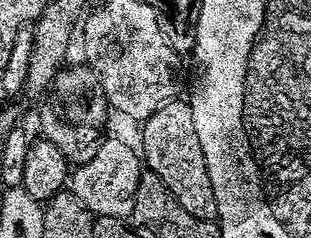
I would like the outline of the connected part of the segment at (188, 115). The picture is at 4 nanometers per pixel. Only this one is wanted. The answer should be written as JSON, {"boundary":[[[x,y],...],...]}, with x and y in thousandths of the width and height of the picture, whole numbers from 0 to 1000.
{"boundary":[[[569,412],[521,441],[473,504],[460,508],[463,613],[457,672],[466,693],[547,798],[547,815],[624,916],[695,924],[695,832],[688,782],[675,773],[675,731],[656,676],[650,613],[624,546],[624,479],[614,433]]]}

